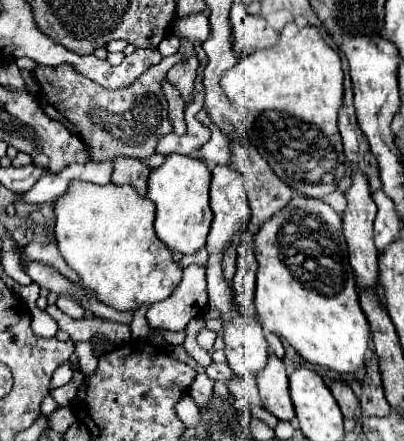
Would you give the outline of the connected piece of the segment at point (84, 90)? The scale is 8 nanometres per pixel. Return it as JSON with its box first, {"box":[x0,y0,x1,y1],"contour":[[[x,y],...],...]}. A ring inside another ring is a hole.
{"box":[35,54,177,160],"contour":[[[177,54],[163,58],[157,66],[151,68],[151,72],[143,74],[131,86],[121,90],[105,90],[67,64],[55,68],[39,66],[35,68],[35,80],[41,86],[37,100],[53,120],[63,122],[71,134],[79,136],[85,142],[91,160],[111,160],[115,156],[151,158],[155,156],[159,138],[173,132],[167,114],[167,100],[161,94],[159,82],[177,60]]]}

